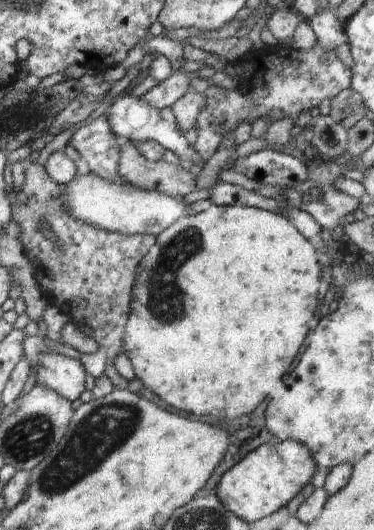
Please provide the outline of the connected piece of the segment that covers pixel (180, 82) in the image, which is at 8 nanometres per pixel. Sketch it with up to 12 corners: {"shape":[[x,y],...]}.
{"shape":[[186,72],[147,91],[152,107],[170,108],[190,85]]}

